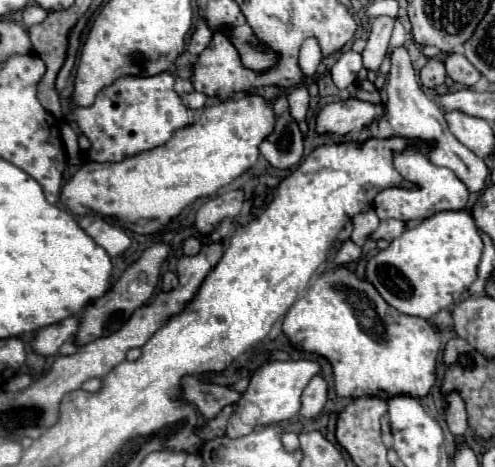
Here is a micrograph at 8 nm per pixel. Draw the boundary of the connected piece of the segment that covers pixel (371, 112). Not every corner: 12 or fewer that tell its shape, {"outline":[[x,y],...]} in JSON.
{"outline":[[326,104],[316,134],[358,134],[382,118],[382,104]]}

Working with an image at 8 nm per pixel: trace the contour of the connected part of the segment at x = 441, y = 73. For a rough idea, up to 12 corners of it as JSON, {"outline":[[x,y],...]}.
{"outline":[[440,58],[428,60],[420,70],[426,88],[444,84],[446,70]]}

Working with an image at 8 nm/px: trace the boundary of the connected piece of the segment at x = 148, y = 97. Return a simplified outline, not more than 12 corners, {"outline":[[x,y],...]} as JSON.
{"outline":[[120,76],[70,110],[86,158],[120,162],[192,124],[174,78]]}

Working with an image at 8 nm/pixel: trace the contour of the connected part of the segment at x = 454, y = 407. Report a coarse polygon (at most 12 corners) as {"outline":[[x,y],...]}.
{"outline":[[452,392],[446,396],[446,422],[458,440],[468,430],[466,406]]}

